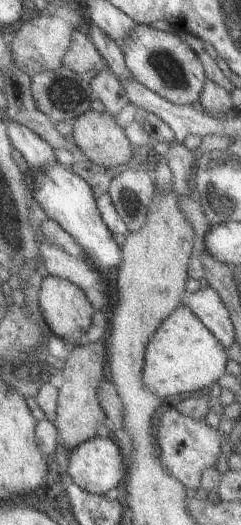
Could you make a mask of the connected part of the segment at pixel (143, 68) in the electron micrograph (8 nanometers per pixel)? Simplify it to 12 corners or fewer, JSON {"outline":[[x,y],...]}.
{"outline":[[148,25],[121,42],[134,80],[196,106],[206,75],[179,36]]}

